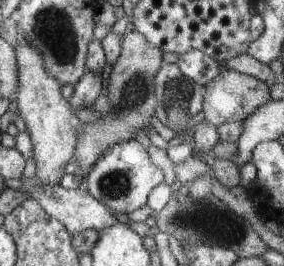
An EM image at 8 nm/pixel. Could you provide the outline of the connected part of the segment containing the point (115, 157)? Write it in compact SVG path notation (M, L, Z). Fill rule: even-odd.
M131 139L111 148L96 160L85 176L84 187L95 200L108 206L113 212L133 212L145 206L151 190L164 182L163 169L156 166L147 153L148 149L137 139Z

